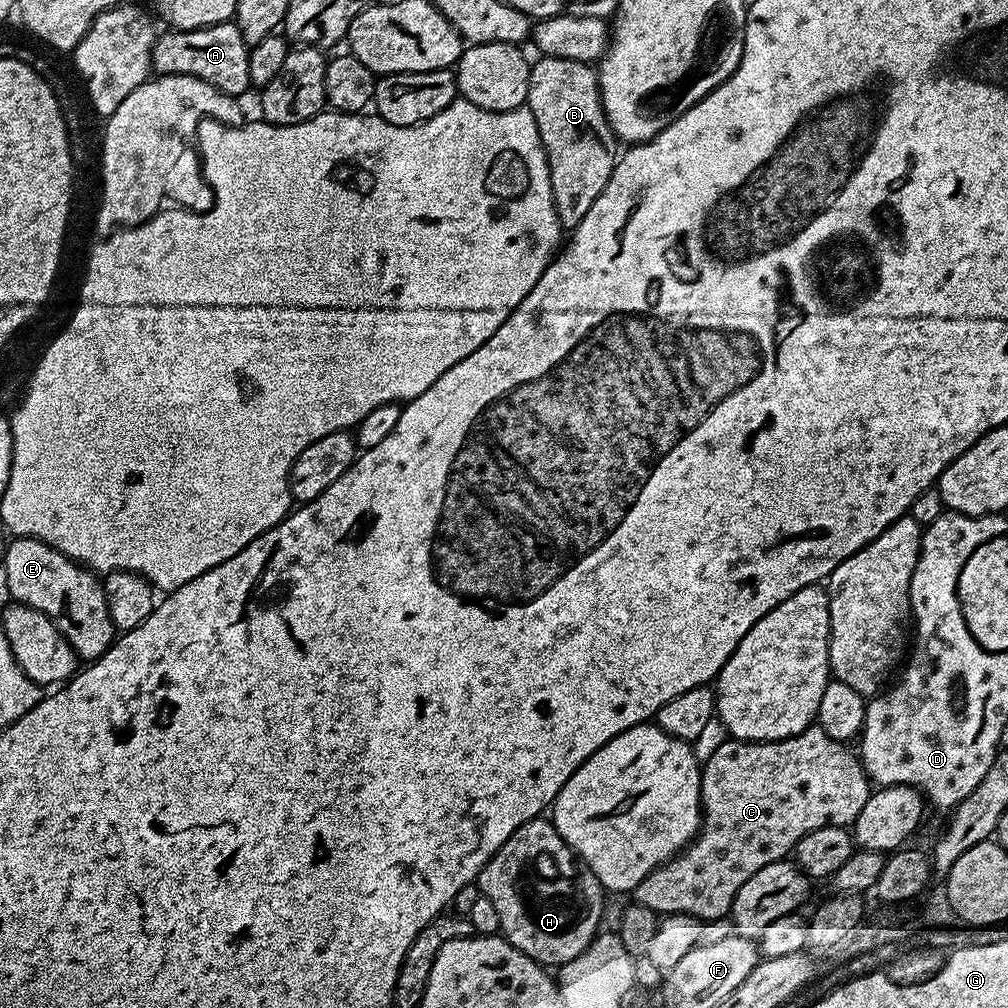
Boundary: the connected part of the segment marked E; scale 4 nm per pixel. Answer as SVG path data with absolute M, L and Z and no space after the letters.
M21 536L11 541L13 544L4 552L4 580L8 583L8 592L13 601L29 604L42 610L54 622L54 626L70 642L81 661L98 660L100 655L112 645L114 629L110 610L106 606L106 594L101 577L90 568L76 563L66 554L46 546L32 536Z

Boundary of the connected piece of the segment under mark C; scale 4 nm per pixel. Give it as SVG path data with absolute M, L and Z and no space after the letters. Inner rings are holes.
M818 726L802 730L802 734L794 734L785 740L763 740L761 744L753 744L747 740L724 739L722 746L718 746L718 750L714 750L714 754L710 754L710 758L703 761L700 770L700 811L702 813L700 831L683 852L673 856L659 868L655 868L650 875L642 878L642 882L638 882L634 890L635 903L664 916L694 916L701 922L727 917L732 910L734 894L738 894L742 885L748 879L754 878L754 874L758 874L762 866L770 866L770 862L785 859L795 849L796 843L806 838L806 834L810 834L810 830L822 830L822 826L848 828L858 818L858 814L862 814L862 806L866 806L870 795L870 781L868 775L864 773L864 766L860 762L859 755L848 748L851 747L845 741L830 738L830 734L826 734L826 730Z

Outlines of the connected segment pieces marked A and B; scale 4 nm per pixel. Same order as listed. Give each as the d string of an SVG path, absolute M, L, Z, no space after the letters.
M235 22L210 25L208 28L168 30L168 33L157 35L156 45L152 51L152 72L161 76L193 76L210 82L218 90L240 98L244 91L249 91L250 78L250 45L242 38L242 30Z
M541 55L539 59L528 70L526 107L534 114L534 122L538 122L538 134L542 138L544 152L548 155L550 186L560 227L571 230L580 225L582 218L586 218L586 213L590 211L590 206L598 202L598 194L606 190L606 182L610 182L610 174L618 159L618 141L604 113L597 69L592 64L574 62L570 58Z

